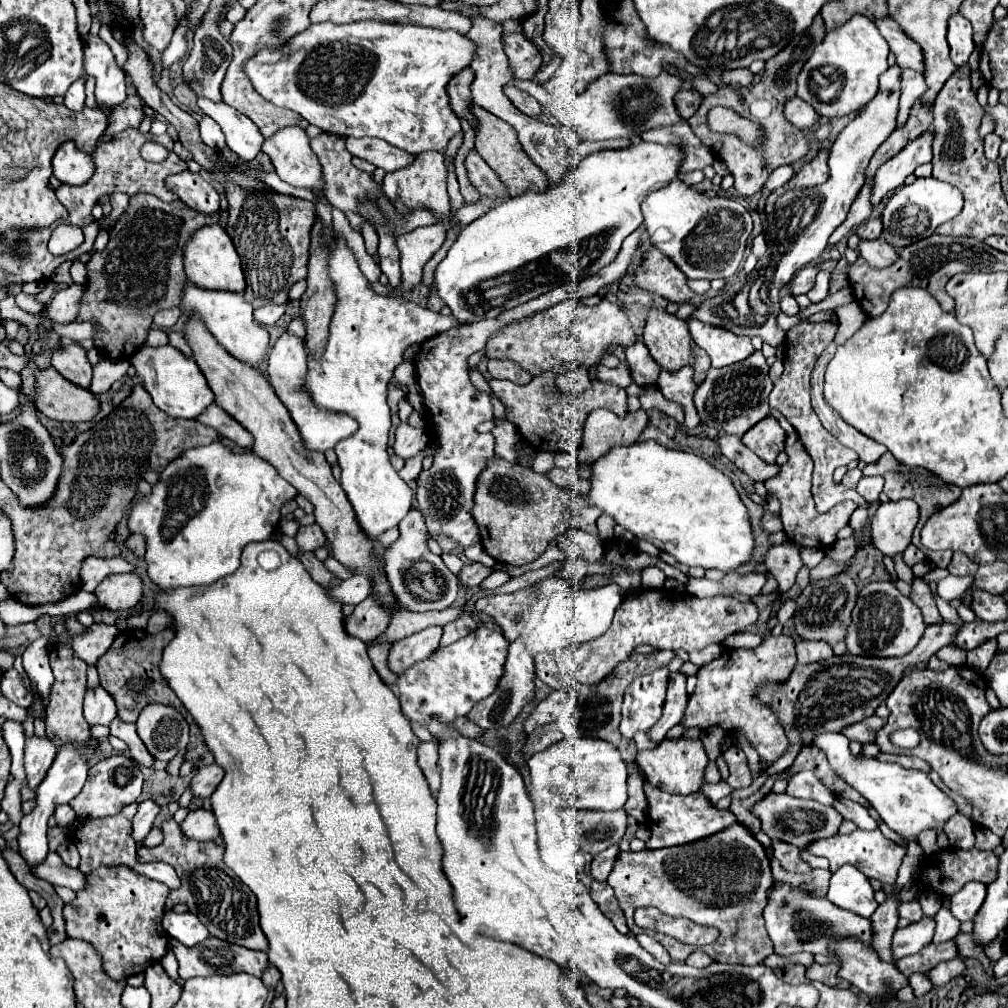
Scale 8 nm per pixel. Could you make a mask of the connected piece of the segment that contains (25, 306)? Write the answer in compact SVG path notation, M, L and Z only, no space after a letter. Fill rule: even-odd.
M22 292L16 296L16 304L18 304L22 310L30 312L30 314L40 314L40 312L44 310L44 304L42 304L42 302L38 302L38 300L36 300L36 296L22 294Z

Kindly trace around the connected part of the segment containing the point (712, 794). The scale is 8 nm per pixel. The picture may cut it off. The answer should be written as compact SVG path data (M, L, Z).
M704 782L702 784L702 790L700 790L712 804L716 804L720 798L728 796L732 792L732 788L728 784L710 784L710 782Z

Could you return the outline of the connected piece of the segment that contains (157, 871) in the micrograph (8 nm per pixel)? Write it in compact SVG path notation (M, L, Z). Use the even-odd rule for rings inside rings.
M138 802L124 806L122 812L118 812L116 816L110 818L98 818L98 820L86 820L72 836L72 844L76 846L78 854L80 854L80 866L78 870L82 870L84 874L90 874L92 870L100 868L100 866L128 866L130 870L134 870L140 876L148 876L152 880L158 880L162 884L166 884L168 888L178 888L180 886L180 878L176 876L174 868L168 864L144 864L138 862L136 858L136 842L132 838L132 818L136 814L136 806Z

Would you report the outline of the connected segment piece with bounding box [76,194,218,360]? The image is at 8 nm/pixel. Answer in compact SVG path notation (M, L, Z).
M136 194L130 198L128 208L120 214L116 226L110 230L110 242L108 242L106 250L94 252L92 258L88 260L88 288L86 288L78 318L76 318L78 322L94 320L102 326L102 328L98 328L94 344L104 356L118 358L118 360L130 358L146 342L154 314L164 308L180 306L182 290L186 284L184 262L182 262L186 240L190 240L192 234L196 230L200 230L202 226L214 224L214 222L218 222L218 214L214 214L214 216L194 214L180 200L162 202L162 200L154 198L152 194Z

